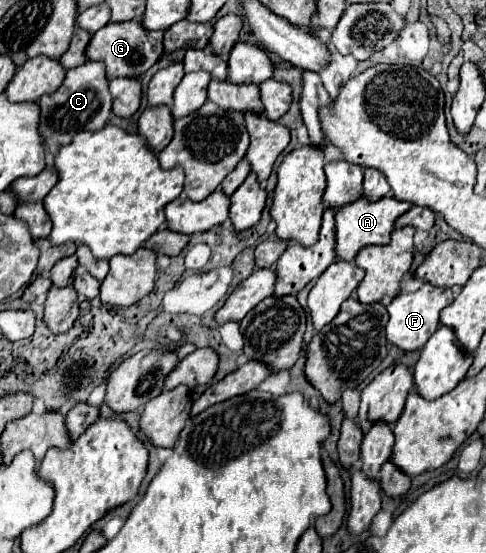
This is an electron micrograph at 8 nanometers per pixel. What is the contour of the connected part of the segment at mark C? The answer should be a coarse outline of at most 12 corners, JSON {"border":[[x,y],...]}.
{"border":[[101,62],[67,70],[39,100],[43,140],[101,130],[111,94]]}

